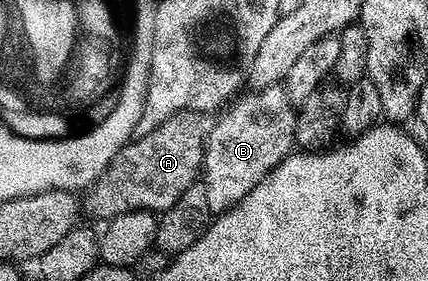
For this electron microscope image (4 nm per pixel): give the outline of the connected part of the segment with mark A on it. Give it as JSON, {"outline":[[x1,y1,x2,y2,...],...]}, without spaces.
{"outline":[[181,110,170,114,168,120,152,128,152,132,137,135,127,142,85,191,81,209,86,209,94,218,109,220,133,210,161,212,172,208,186,189,199,181,204,166,202,118,199,111]]}

